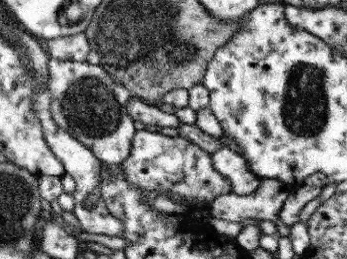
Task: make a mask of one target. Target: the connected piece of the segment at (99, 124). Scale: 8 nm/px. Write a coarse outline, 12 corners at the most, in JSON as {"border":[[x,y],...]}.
{"border":[[49,58],[59,129],[120,166],[132,97],[100,65]]}

